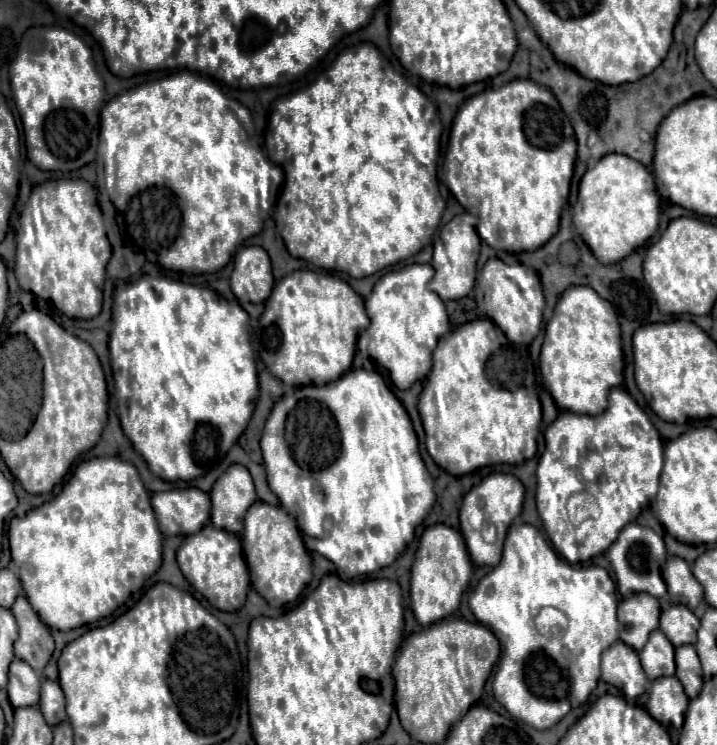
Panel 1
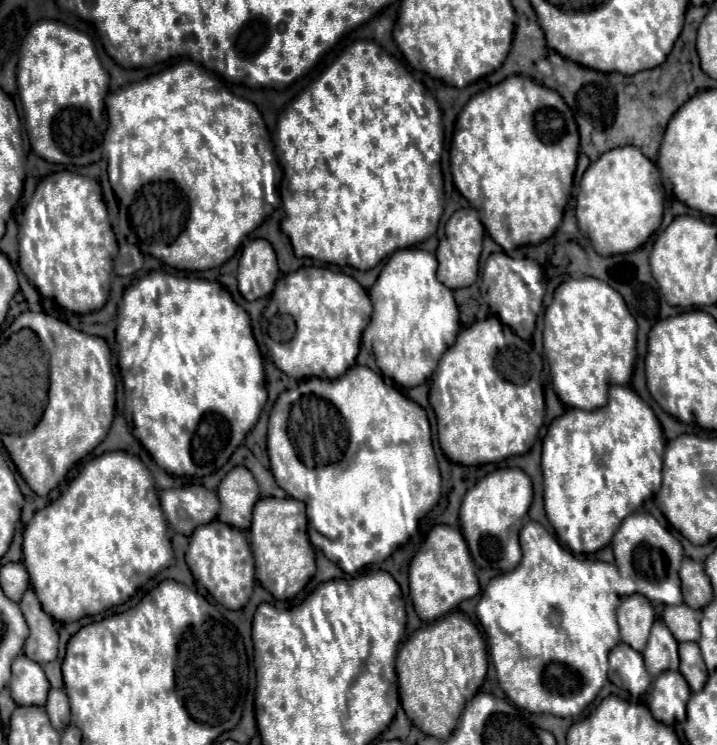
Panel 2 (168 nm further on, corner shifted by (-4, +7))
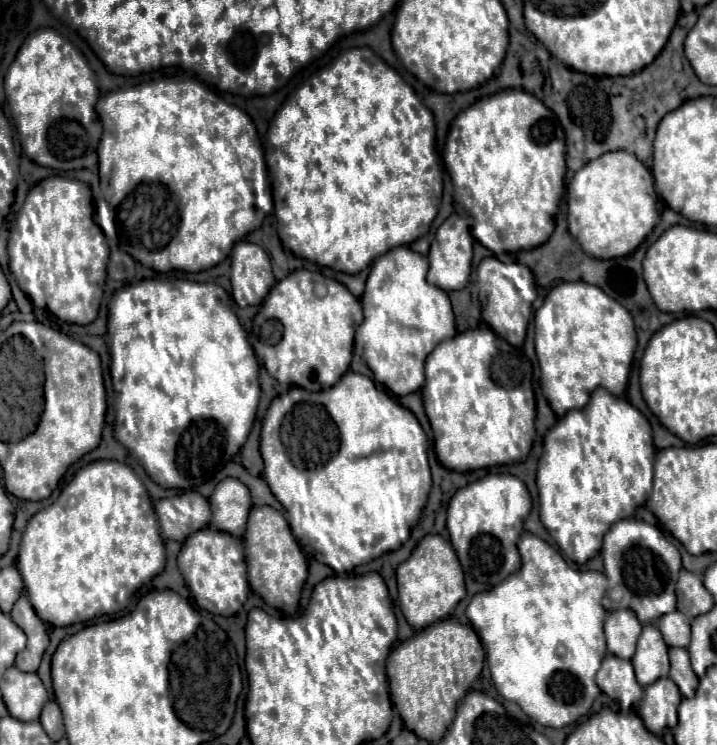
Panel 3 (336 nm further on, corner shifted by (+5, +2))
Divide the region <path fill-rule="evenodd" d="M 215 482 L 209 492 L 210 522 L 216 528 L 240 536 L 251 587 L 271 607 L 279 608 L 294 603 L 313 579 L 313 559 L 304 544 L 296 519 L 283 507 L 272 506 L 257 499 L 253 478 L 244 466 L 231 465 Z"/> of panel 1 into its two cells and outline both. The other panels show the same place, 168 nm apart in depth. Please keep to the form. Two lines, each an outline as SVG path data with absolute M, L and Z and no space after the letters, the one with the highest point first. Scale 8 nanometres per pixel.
M239 464L231 465L229 469L215 481L212 491L209 492L211 499L211 523L216 528L241 535L244 528L244 517L247 510L257 499L253 478L247 468Z
M257 500L245 514L240 539L250 573L251 587L271 607L279 608L294 603L313 579L313 559L304 544L296 519L283 507Z

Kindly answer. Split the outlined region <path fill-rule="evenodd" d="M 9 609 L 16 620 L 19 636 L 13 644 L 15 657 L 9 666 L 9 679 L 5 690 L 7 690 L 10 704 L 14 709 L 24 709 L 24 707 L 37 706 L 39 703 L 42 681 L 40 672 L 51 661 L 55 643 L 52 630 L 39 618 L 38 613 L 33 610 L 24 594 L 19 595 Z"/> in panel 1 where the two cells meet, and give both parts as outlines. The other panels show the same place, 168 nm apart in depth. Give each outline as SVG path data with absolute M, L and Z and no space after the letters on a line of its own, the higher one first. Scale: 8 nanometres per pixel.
M24 594L19 595L9 609L19 631L13 644L15 657L27 662L34 670L43 671L51 661L55 649L52 630L39 618Z
M18 657L9 666L7 695L14 709L37 706L41 694L41 675Z

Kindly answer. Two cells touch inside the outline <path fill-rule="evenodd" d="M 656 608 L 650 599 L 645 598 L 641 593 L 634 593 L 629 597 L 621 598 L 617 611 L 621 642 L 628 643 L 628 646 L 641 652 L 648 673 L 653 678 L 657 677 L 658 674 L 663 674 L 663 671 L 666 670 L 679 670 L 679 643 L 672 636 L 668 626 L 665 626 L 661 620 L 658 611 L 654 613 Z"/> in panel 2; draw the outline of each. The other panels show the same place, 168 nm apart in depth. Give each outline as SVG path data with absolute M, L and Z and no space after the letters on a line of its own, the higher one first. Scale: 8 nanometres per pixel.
M641 593L621 598L617 611L621 642L628 643L636 651L644 651L651 627L659 617L658 611L654 613L656 608Z
M659 616L651 627L646 648L641 651L648 673L653 678L666 670L679 670L678 645Z

